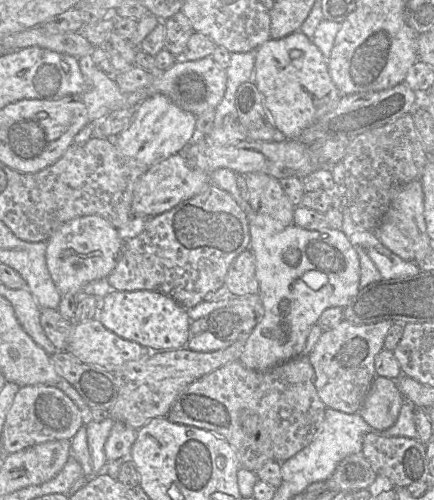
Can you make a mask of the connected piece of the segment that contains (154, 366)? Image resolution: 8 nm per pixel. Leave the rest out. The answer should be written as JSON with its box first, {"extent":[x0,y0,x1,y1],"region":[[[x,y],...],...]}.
{"extent":[109,340,245,430],"region":[[[236,340],[231,346],[214,352],[195,352],[184,347],[148,352],[138,360],[126,362],[118,370],[111,372],[118,387],[116,403],[109,411],[111,418],[138,430],[151,419],[165,417],[186,387],[228,363],[239,361],[244,346],[245,341]]]}

